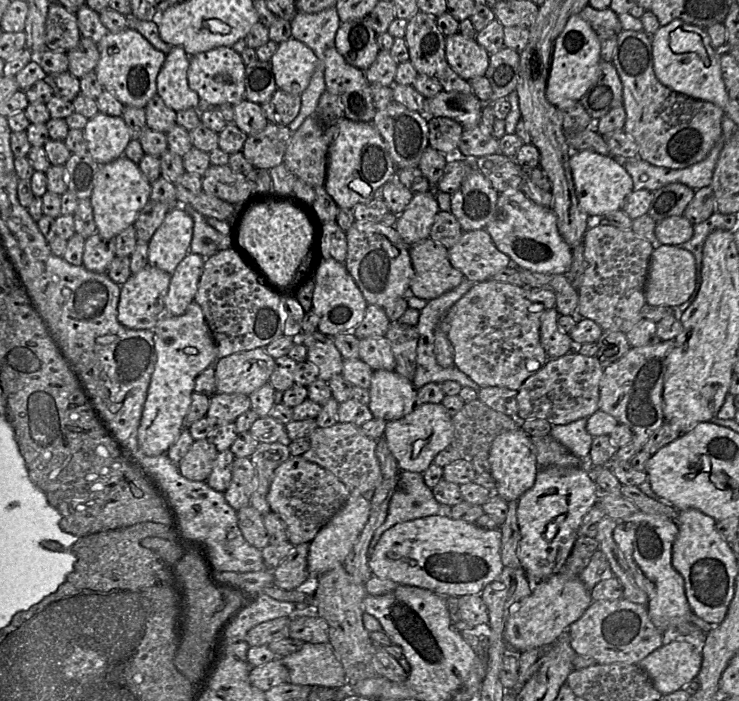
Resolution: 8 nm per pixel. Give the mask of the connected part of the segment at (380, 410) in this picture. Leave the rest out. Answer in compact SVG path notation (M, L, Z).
M375 370L368 390L373 418L395 421L410 414L416 406L418 390L396 371Z

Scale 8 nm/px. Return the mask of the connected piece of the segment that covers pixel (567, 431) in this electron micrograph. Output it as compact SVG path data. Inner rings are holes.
M587 418L566 425L552 425L550 435L571 453L587 461L593 437L586 430Z

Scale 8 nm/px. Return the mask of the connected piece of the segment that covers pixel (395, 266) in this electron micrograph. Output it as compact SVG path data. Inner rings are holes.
M354 221L346 231L347 255L344 262L345 268L361 290L368 305L376 305L384 308L389 302L398 298L411 295L409 293L410 282L413 276L409 246L407 246L394 227L383 223L363 223Z

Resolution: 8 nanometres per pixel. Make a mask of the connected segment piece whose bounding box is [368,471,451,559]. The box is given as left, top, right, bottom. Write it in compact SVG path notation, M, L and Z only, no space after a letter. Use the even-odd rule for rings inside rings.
M401 471L399 486L389 502L387 517L378 527L368 548L368 559L372 555L382 534L392 526L424 518L428 516L442 516L450 518L451 507L439 503L423 480L423 474Z

